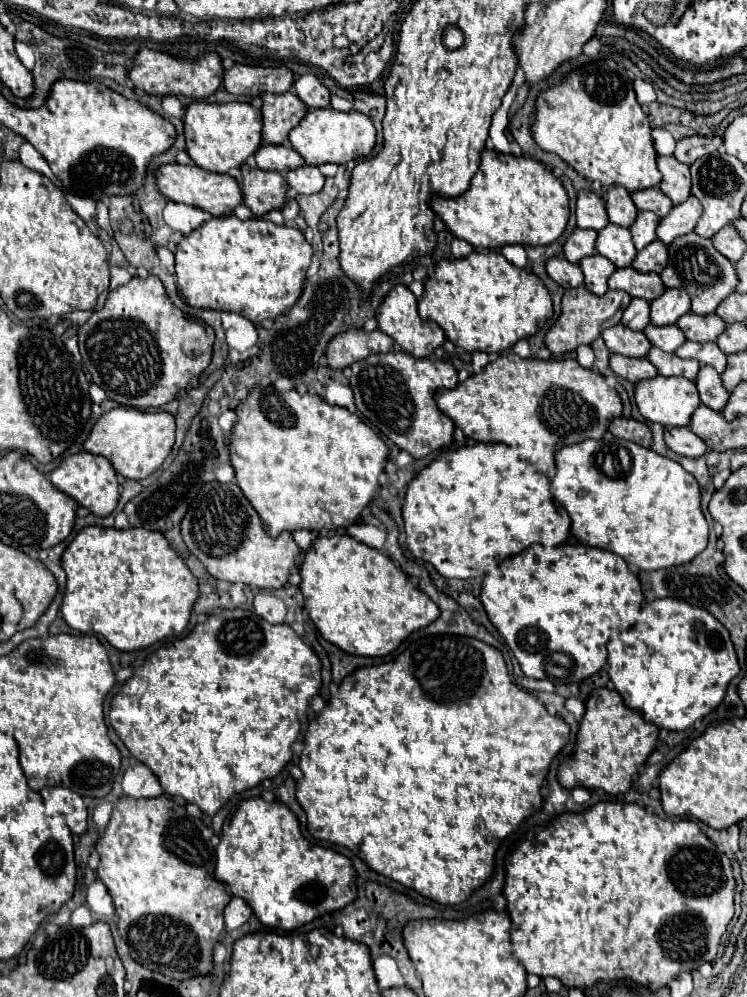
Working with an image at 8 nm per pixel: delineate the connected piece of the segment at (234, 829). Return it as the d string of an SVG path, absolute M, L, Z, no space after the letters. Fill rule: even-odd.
M247 798L239 802L239 808L221 834L217 846L217 864L213 872L215 880L221 880L231 888L233 896L243 898L255 912L255 916L271 928L297 930L313 918L335 912L355 900L355 870L347 856L337 854L323 846L313 846L307 842L299 830L295 814L281 802L265 802L263 798Z

